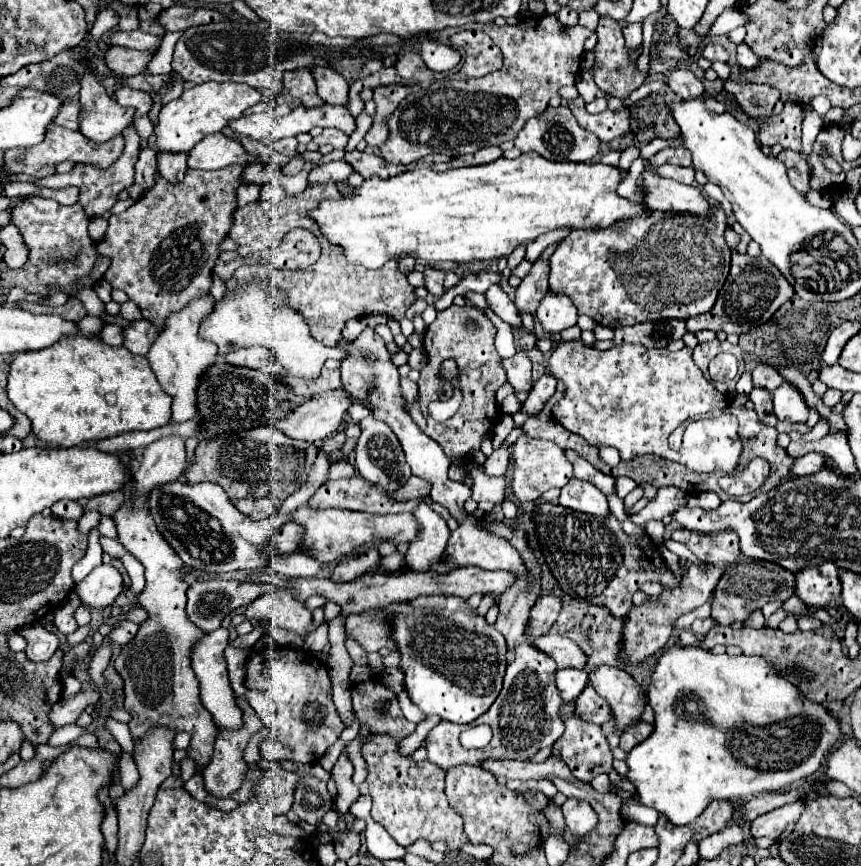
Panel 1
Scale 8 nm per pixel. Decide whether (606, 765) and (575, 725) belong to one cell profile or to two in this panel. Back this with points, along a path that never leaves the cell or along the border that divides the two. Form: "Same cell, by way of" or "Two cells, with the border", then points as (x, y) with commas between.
Same cell, by way of (604, 746), (597, 734)

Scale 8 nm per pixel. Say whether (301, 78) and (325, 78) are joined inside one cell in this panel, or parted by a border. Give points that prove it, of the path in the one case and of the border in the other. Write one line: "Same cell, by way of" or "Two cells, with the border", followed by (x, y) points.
Two cells, with the border (311, 69), (311, 72), (313, 73), (317, 85), (317, 94), (320, 96), (320, 99), (324, 101), (324, 103)

